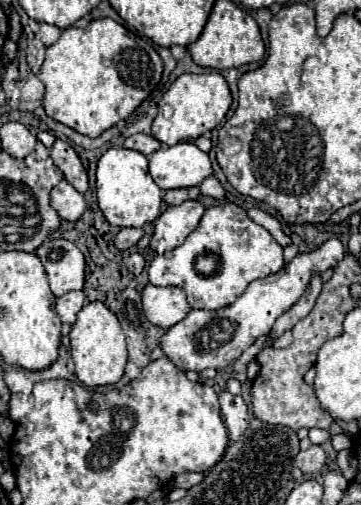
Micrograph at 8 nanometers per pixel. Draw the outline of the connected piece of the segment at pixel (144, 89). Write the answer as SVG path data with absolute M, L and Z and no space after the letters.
M96 19L90 21L84 29L64 29L60 39L46 49L46 61L38 77L46 85L46 95L42 99L46 115L86 137L98 137L106 129L114 127L118 121L128 119L134 109L158 87L162 77L162 59L156 53L152 41L130 33L114 19Z

